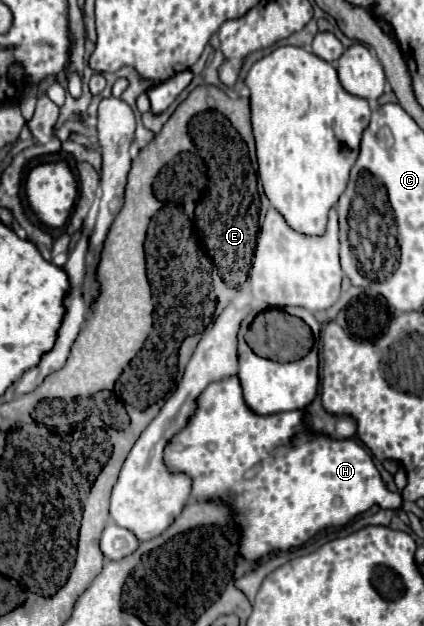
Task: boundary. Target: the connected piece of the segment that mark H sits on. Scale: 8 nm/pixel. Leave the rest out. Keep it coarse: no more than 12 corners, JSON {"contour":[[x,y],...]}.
{"contour":[[212,383],[164,451],[242,555],[402,509],[354,439]]}

